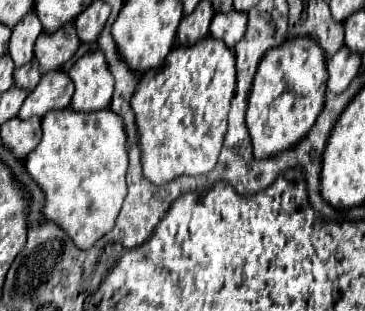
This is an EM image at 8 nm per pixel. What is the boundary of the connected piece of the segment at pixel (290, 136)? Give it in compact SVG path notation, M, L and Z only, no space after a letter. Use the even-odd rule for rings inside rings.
M295 37L265 53L259 63L247 107L247 127L257 159L295 147L315 125L325 103L325 53L309 37Z

